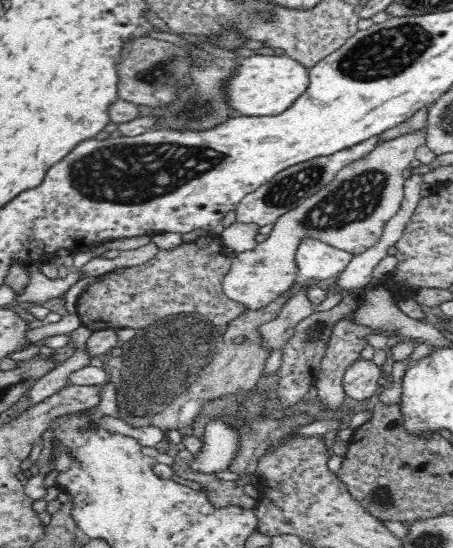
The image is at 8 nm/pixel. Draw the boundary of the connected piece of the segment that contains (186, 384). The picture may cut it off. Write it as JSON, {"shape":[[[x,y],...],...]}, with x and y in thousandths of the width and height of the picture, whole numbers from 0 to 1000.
{"shape":[[[642,522],[634,533],[625,533],[611,547],[592,555],[585,562],[572,562],[572,566],[543,566],[536,573],[532,573],[521,582],[510,584],[508,589],[501,589],[497,597],[488,597],[486,593],[468,588],[455,575],[439,569],[404,569],[404,571],[380,571],[377,577],[351,578],[342,586],[338,586],[331,593],[318,591],[307,599],[298,600],[298,609],[294,617],[283,622],[269,622],[258,631],[249,633],[249,646],[245,644],[241,650],[232,644],[230,648],[221,648],[221,655],[236,664],[236,672],[241,672],[241,697],[245,704],[256,712],[256,732],[260,737],[263,761],[272,770],[280,770],[294,781],[311,781],[311,777],[344,777],[353,781],[362,790],[369,785],[391,785],[393,781],[408,781],[408,777],[422,777],[426,770],[430,770],[430,763],[444,755],[444,745],[448,745],[448,737],[453,734],[461,734],[461,730],[479,730],[479,726],[492,726],[492,723],[532,723],[532,719],[541,719],[541,715],[550,715],[550,712],[558,712],[563,708],[563,701],[567,701],[567,693],[572,693],[574,686],[581,682],[581,673],[585,672],[585,659],[594,651],[598,641],[585,639],[585,635],[574,626],[574,609],[570,604],[572,595],[596,588],[598,584],[607,584],[611,577],[620,571],[620,562],[625,562],[625,555],[634,551],[640,544],[642,531],[651,529],[651,522]]]}

